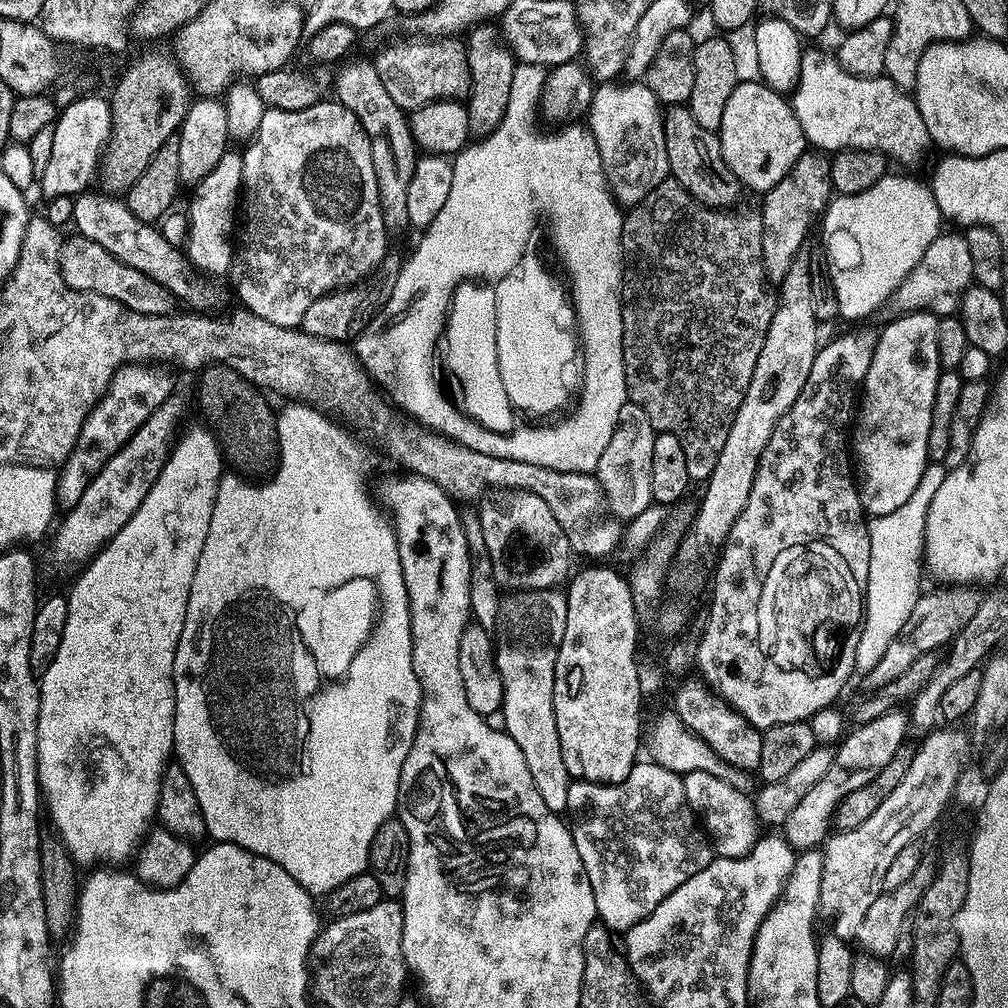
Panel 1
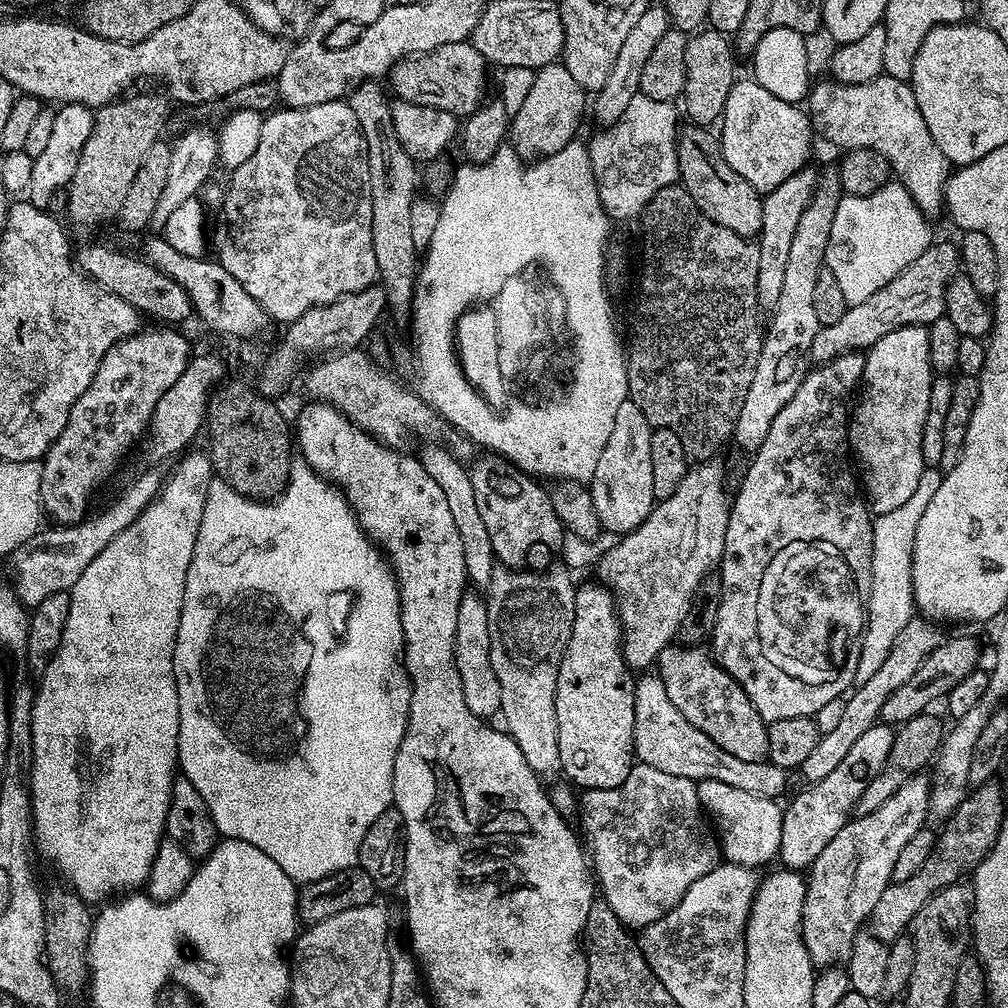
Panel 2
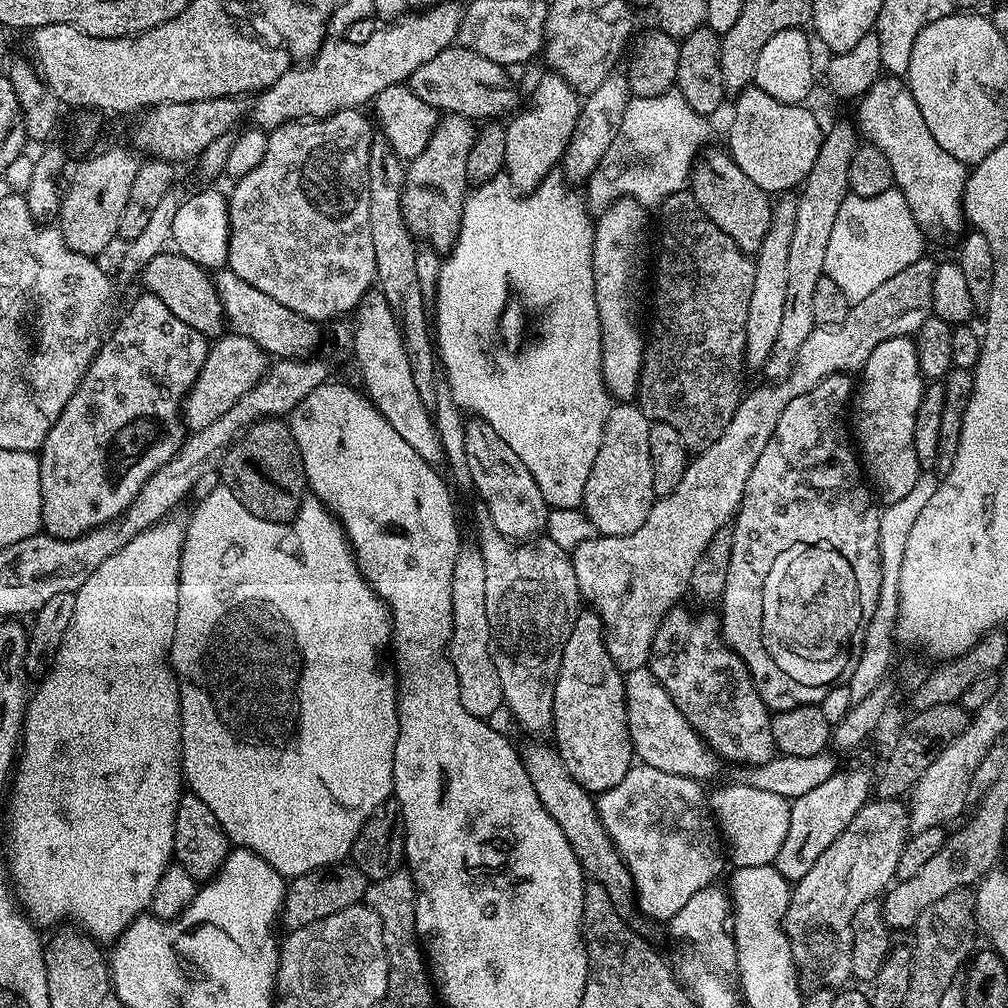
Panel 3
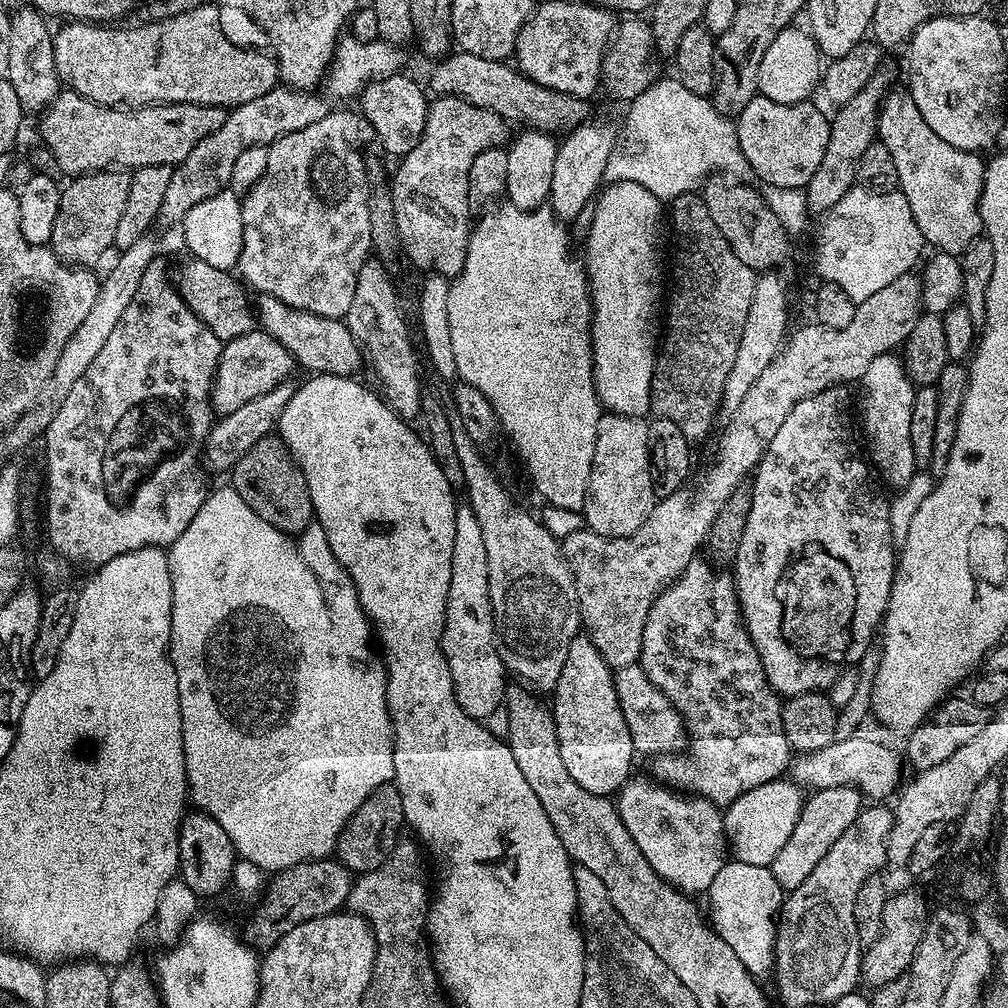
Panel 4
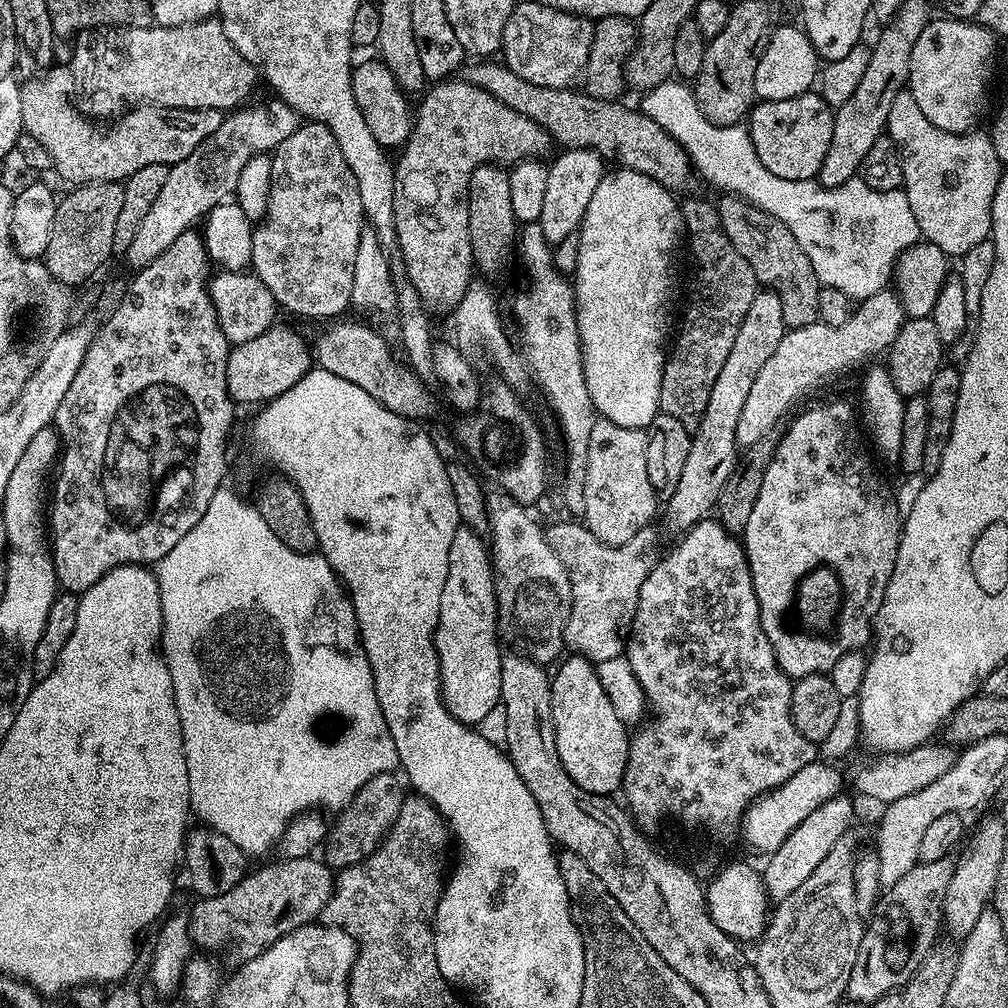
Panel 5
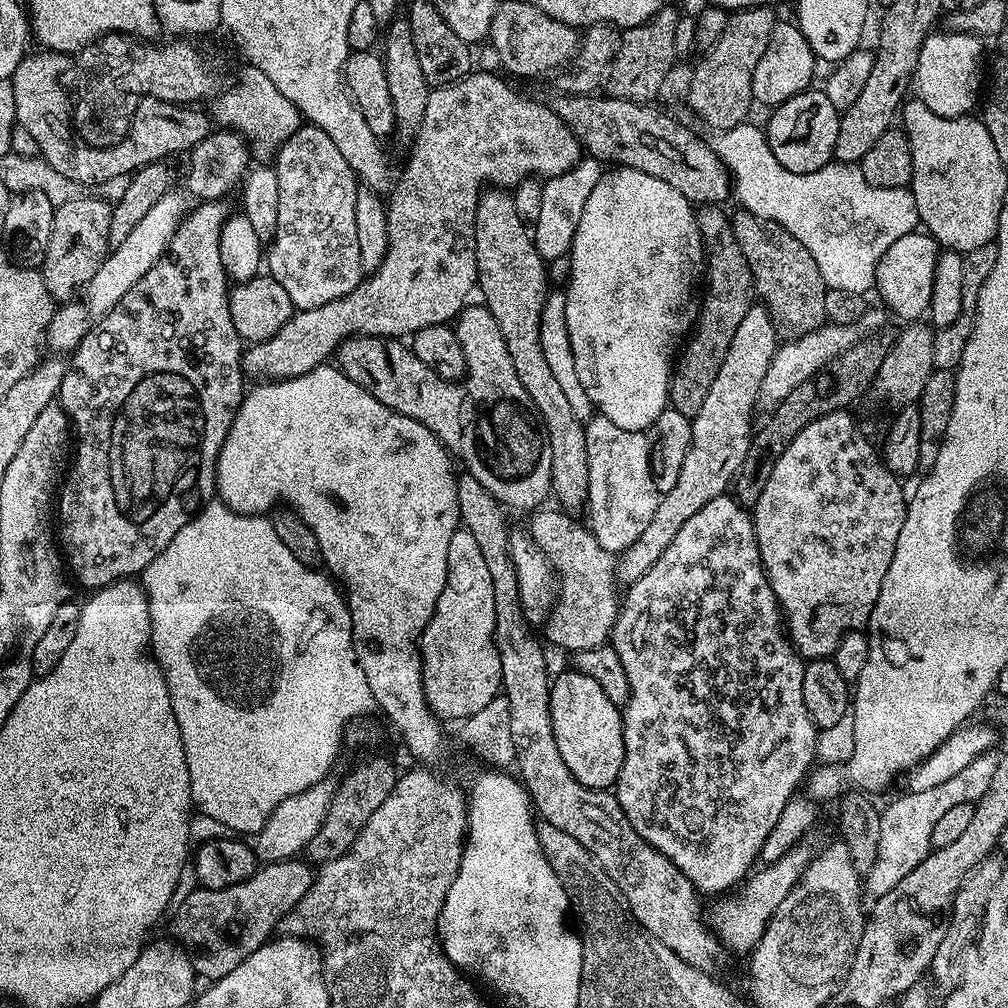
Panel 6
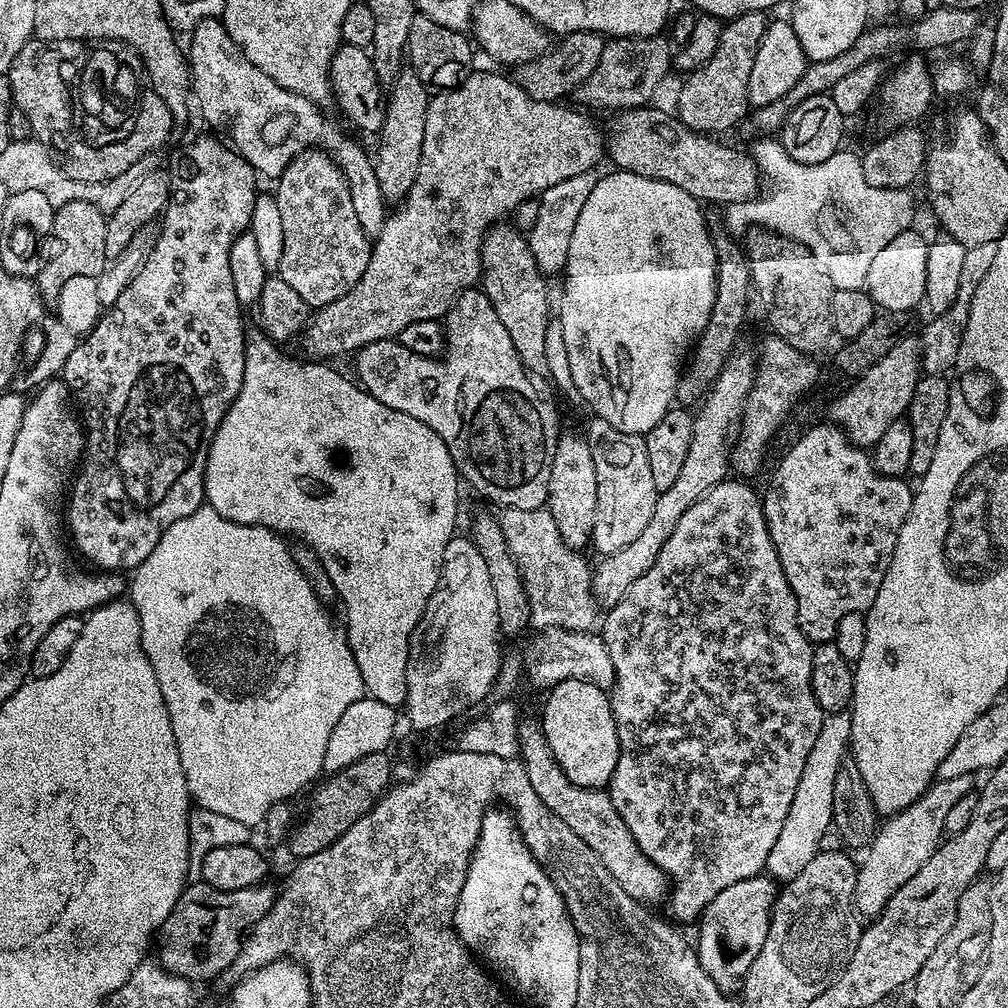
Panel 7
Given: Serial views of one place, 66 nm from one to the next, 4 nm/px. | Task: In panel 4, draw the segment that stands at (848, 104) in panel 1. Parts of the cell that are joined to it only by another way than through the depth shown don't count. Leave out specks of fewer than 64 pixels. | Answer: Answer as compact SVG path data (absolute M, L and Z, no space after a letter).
M893 87L880 106L879 143L884 144L894 158L900 183L898 191L904 195L906 202L910 202L910 214L914 214L914 222L918 222L925 245L932 247L933 244L936 252L949 252L951 256L959 257L978 239L984 227L980 217L980 195L984 185L985 157L979 151L955 149L945 139L938 138L922 118L909 89L900 87Z

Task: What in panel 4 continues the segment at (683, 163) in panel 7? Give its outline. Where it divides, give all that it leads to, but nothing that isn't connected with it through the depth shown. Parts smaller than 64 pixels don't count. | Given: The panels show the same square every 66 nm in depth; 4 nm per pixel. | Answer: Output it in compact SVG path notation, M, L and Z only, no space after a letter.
M456 50L443 57L433 68L436 69L433 70L427 87L432 87L436 96L457 96L474 106L498 114L512 126L524 124L520 126L528 130L567 134L593 115L588 100L542 86L511 63L502 60L478 58L478 54Z

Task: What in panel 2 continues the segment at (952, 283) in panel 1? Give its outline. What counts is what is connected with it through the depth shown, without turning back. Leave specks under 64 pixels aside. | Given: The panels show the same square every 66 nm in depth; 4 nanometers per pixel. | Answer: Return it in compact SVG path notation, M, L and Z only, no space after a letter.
M955 243L929 244L926 250L922 250L922 254L918 254L918 258L914 258L910 266L906 266L906 270L902 270L902 274L898 274L898 278L890 278L890 282L886 282L886 286L882 286L878 294L870 294L866 302L845 307L838 322L823 325L812 343L811 359L823 362L842 356L845 352L859 353L871 348L878 342L878 338L902 326L933 324L939 316L945 315L948 283L957 275L959 268L960 249Z

